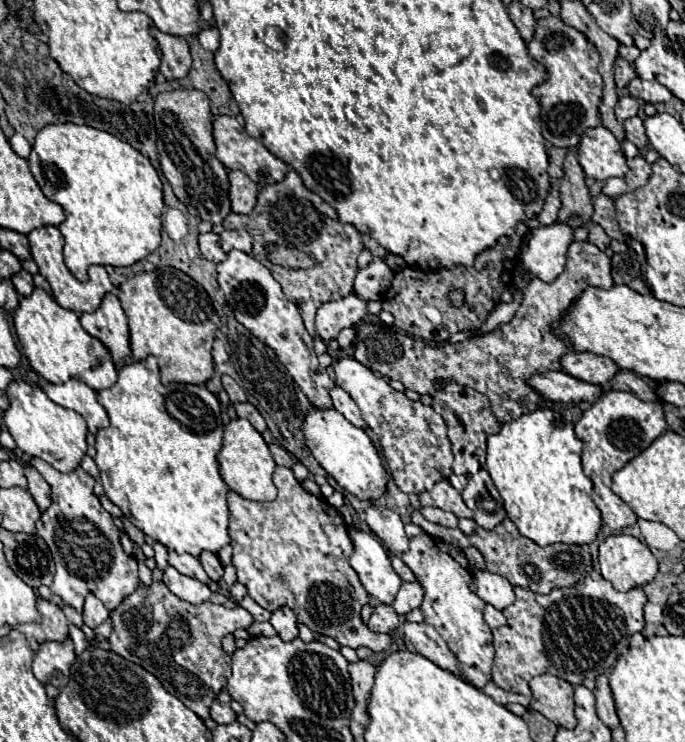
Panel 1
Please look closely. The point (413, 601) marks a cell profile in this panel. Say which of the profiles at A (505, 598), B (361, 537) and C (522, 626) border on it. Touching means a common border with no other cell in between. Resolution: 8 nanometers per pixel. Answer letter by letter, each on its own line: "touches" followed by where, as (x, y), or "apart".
A: apart
B: touches (396, 593)
C: apart

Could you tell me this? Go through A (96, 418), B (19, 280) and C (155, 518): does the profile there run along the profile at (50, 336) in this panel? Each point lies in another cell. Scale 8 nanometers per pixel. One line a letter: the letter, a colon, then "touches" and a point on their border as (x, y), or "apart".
A: touches (73, 378)
B: touches (28, 295)
C: touches (112, 384)

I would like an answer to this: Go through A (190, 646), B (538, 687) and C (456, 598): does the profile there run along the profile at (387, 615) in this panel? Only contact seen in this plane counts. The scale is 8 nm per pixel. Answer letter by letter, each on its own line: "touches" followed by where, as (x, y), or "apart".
A: apart
B: apart
C: apart

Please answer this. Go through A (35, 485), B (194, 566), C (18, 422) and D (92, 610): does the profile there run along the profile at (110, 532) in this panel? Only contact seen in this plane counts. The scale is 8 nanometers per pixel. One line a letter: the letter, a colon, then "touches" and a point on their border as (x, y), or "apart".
A: touches (46, 483)
B: apart
C: touches (55, 467)
D: touches (96, 597)

